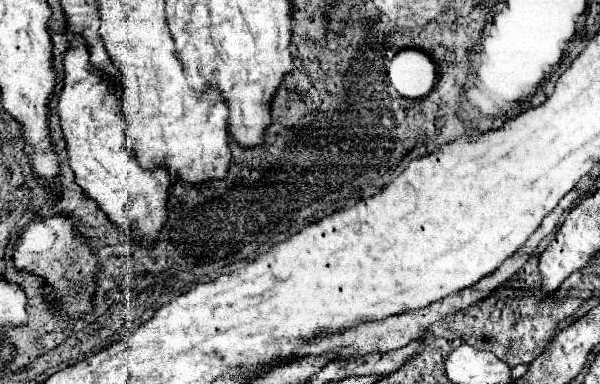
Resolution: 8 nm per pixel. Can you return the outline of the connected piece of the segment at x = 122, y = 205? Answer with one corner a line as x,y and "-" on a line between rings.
71,35
69,37
69,49
63,55
63,89
59,95
57,103
57,115
59,123
63,129
63,137
67,143
67,155
69,155
69,165
75,173
77,185
93,199
97,205
107,213
107,217
121,229
139,229
143,235
145,245
153,245
157,239
167,213
165,213
165,201
168,199
168,188
171,185
169,169
165,165
159,167
141,167
137,159
133,159
133,151
129,149
129,143
125,139
125,123
123,123
123,113
119,107
119,95
115,95
113,85
107,83
105,79
99,79
99,71
93,69
89,63
89,47
81,35

